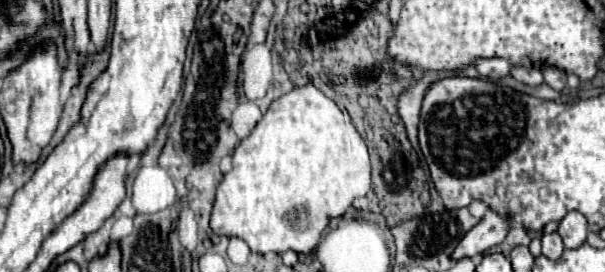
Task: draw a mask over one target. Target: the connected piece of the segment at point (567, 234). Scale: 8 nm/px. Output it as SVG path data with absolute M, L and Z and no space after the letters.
M569 212L561 222L559 222L559 236L563 238L565 248L579 248L589 230L587 230L587 220L581 212Z

